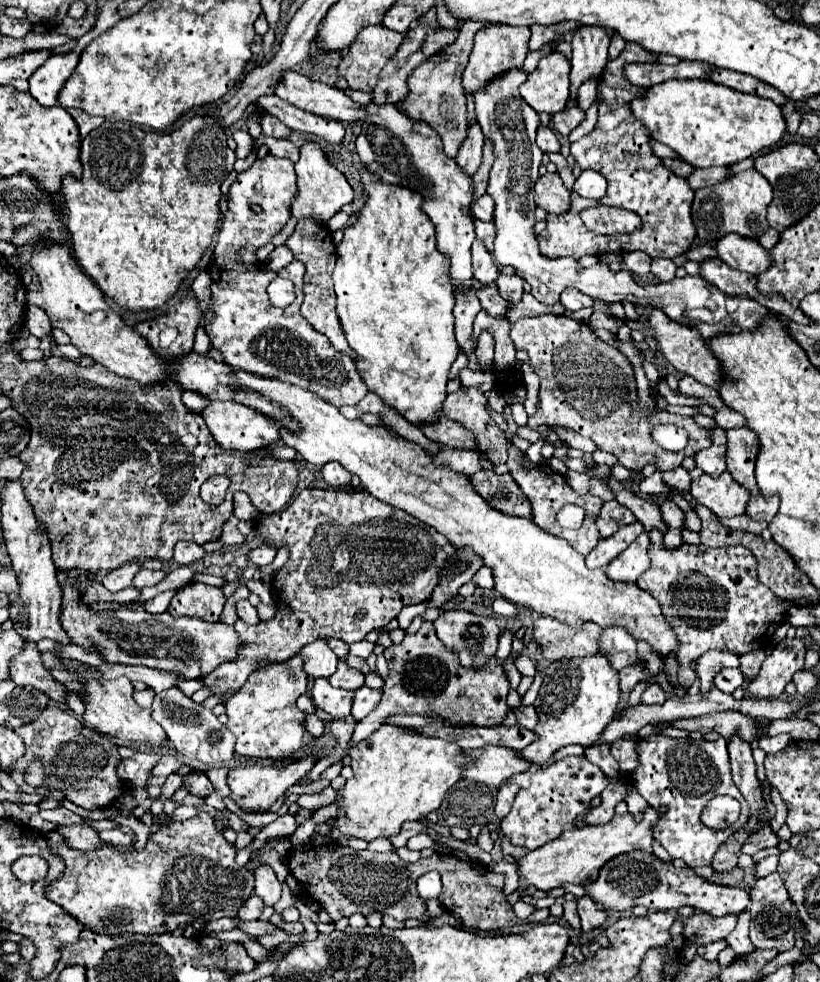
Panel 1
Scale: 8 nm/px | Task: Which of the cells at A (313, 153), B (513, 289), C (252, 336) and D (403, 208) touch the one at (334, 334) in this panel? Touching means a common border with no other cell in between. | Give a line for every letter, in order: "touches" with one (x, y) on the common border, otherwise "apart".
A: touches (312, 218)
B: apart
C: touches (310, 323)
D: touches (336, 307)

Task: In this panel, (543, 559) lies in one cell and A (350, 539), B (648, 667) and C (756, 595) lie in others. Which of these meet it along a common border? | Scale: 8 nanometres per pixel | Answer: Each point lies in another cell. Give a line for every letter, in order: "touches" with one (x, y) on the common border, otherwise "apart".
A: touches (410, 515)
B: touches (651, 646)
C: touches (662, 615)

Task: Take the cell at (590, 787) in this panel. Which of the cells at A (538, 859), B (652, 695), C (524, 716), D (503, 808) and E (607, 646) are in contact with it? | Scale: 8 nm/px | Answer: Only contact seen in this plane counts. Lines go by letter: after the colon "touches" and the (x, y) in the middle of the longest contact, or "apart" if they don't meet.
A: touches (553, 839)
B: apart
C: apart
D: touches (511, 806)
E: apart

